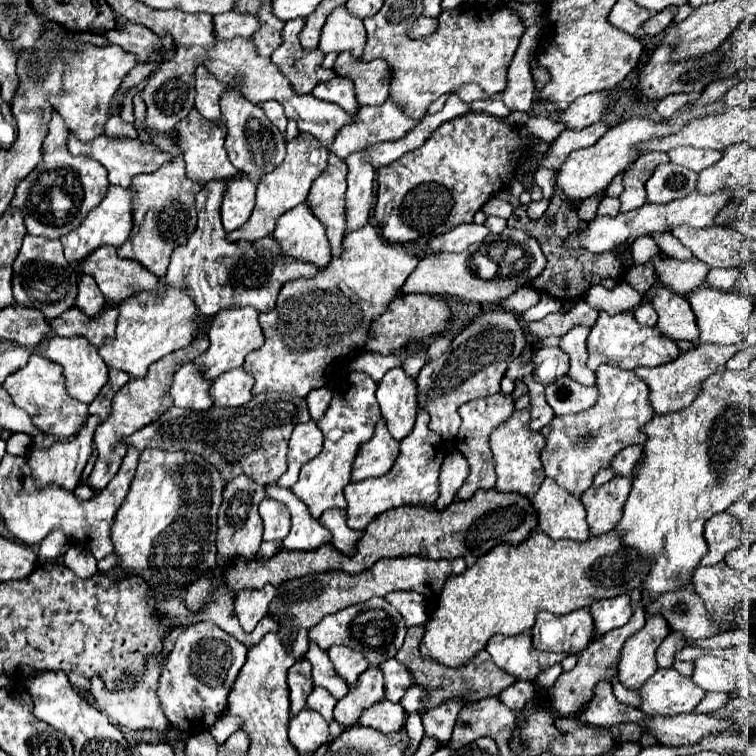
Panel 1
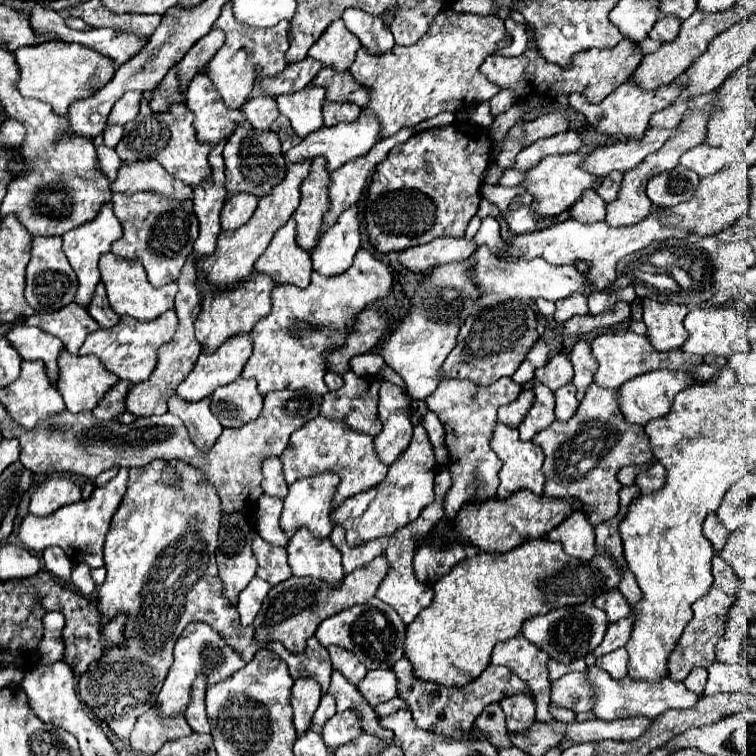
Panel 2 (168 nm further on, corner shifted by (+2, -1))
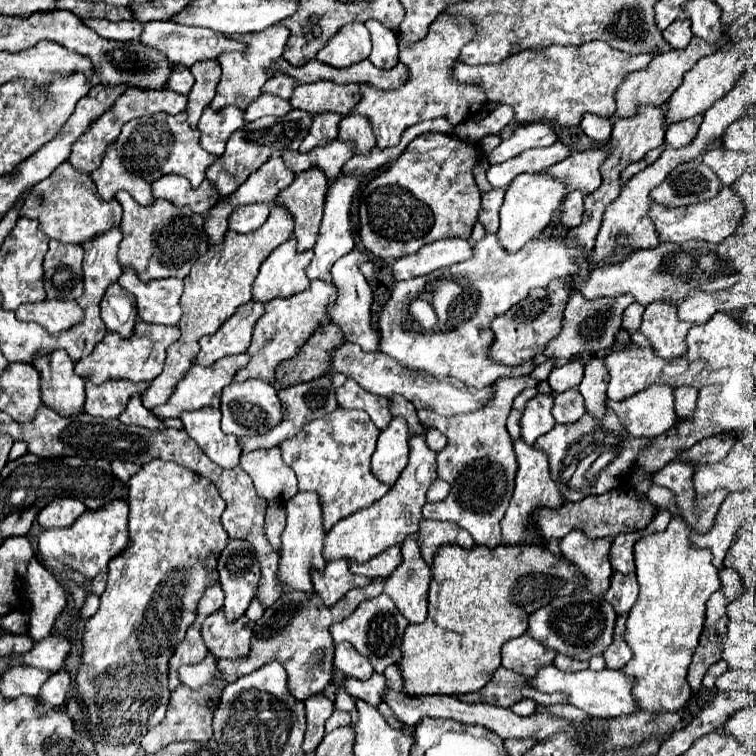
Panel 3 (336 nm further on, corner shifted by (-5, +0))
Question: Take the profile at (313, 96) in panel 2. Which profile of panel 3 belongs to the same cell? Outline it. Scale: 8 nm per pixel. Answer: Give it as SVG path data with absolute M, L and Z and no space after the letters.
M333 112L315 114L311 132L309 132L309 136L303 140L299 152L309 152L309 150L313 150L315 146L321 146L321 144L327 144L327 142L335 140L337 134L339 134L339 122L341 122L341 116L339 116L339 114L333 114Z

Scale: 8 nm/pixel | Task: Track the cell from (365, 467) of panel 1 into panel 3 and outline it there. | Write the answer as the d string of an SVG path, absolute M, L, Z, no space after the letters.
M337 408L335 412L305 424L297 436L283 440L279 446L283 462L297 474L299 492L317 492L323 508L325 532L329 532L341 518L369 508L387 494L389 488L371 472L371 456L375 452L377 438L379 430L365 412Z

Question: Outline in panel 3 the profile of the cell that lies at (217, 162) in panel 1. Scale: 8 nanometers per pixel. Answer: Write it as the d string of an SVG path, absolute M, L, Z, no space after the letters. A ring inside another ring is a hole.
M161 112L155 116L145 116L141 120L131 120L121 130L121 136L115 142L115 148L123 166L135 176L143 178L145 182L155 182L155 178L163 174L179 174L179 176L185 176L193 186L199 186L205 180L207 168L215 160L213 154L205 152L199 146L199 130L193 130L187 124L185 112L177 116L169 116ZM171 136L173 136L173 142L171 142Z

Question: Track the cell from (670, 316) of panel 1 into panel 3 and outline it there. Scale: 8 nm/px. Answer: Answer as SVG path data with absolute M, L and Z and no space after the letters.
M653 302L645 308L639 332L649 340L651 348L661 358L681 358L687 354L685 336L691 324L677 320L673 304Z

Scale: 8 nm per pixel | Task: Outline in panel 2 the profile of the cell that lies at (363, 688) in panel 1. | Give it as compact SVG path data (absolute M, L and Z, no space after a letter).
M342 711L336 713L330 721L326 721L324 725L324 743L330 749L336 749L352 739L356 739L362 733L362 717L358 711Z

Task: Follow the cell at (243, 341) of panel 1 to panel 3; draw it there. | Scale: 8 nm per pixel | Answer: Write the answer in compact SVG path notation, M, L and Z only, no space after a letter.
M237 354L237 356L225 356L221 360L217 360L213 366L193 366L187 370L187 374L183 376L183 380L177 382L177 386L173 388L173 394L169 396L169 400L163 406L153 408L153 414L159 418L179 418L183 410L199 410L205 406L211 408L219 408L221 404L221 390L233 380L233 374L243 368L249 362L249 354Z

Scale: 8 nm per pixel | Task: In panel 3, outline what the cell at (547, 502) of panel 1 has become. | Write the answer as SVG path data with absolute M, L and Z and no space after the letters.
M569 532L559 542L561 554L565 560L575 564L583 578L587 578L587 590L593 594L605 594L611 586L611 562L609 562L609 550L611 540L599 538L589 540L583 532Z

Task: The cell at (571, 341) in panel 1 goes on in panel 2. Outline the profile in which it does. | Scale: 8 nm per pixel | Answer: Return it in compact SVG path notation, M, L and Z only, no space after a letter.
M578 341L568 357L570 357L572 365L574 365L574 379L572 379L572 383L578 389L578 399L582 399L586 389L588 389L588 385L592 383L596 361L594 361L594 357L590 353L590 345L586 341Z

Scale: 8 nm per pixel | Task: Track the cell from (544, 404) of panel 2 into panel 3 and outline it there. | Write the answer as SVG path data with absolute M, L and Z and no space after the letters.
M537 394L531 398L525 406L523 418L521 418L521 438L527 444L535 444L535 440L543 434L547 434L555 426L555 418L551 416L553 408L553 396Z

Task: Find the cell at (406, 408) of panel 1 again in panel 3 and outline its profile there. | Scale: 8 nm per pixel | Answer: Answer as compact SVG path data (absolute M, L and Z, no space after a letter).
M397 416L391 420L391 424L381 432L377 440L371 470L375 472L375 478L387 486L393 486L403 468L407 466L407 454L409 454L407 438L409 438L407 424Z

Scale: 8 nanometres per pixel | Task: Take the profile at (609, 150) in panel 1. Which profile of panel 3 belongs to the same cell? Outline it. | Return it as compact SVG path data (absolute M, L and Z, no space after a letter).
M521 174L517 176L505 194L505 202L501 206L501 226L497 230L497 238L507 252L517 252L529 240L537 238L551 222L553 214L559 208L561 200L567 196L569 188L565 188L559 180L551 180L551 176L541 174Z

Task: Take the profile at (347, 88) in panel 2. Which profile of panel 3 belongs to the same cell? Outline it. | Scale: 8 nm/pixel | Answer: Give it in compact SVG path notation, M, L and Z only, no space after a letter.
M319 80L313 84L299 84L293 90L291 106L307 112L337 112L347 116L353 106L361 100L359 84L333 84Z

